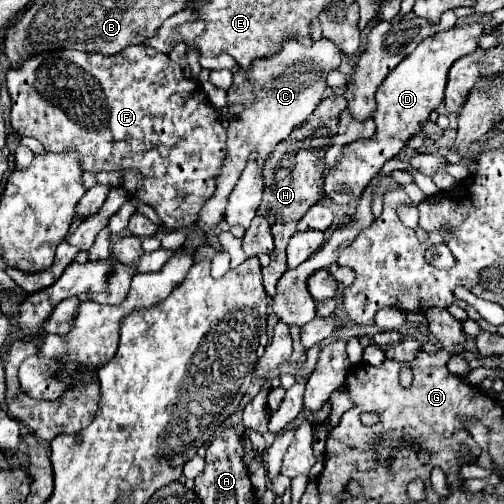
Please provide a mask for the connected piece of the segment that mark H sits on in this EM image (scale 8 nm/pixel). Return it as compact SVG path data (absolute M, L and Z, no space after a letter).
M331 95L323 99L317 109L309 115L309 121L303 121L293 133L281 141L273 149L273 153L265 159L263 165L263 177L265 177L265 193L261 199L261 205L257 211L263 211L265 217L271 223L271 233L275 237L275 251L271 253L271 263L263 269L263 287L269 297L275 295L277 279L287 271L287 241L297 231L297 221L305 215L305 211L321 199L321 187L319 187L319 175L321 175L321 161L325 151L331 145L331 137L337 133L337 123L341 111L347 107L345 97Z

